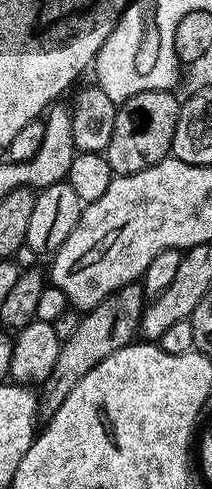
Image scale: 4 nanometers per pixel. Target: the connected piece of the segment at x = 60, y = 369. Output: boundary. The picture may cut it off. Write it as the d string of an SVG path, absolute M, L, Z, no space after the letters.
M135 281L116 289L111 295L104 297L104 301L100 301L85 312L76 333L72 333L72 337L63 342L60 357L56 357L56 365L44 381L46 389L40 393L41 410L53 413L56 409L60 409L60 405L64 405L64 397L68 397L72 389L76 389L84 373L96 369L96 365L100 365L104 357L112 357L112 353L135 342L142 326L142 313L147 306L148 300L142 284Z

